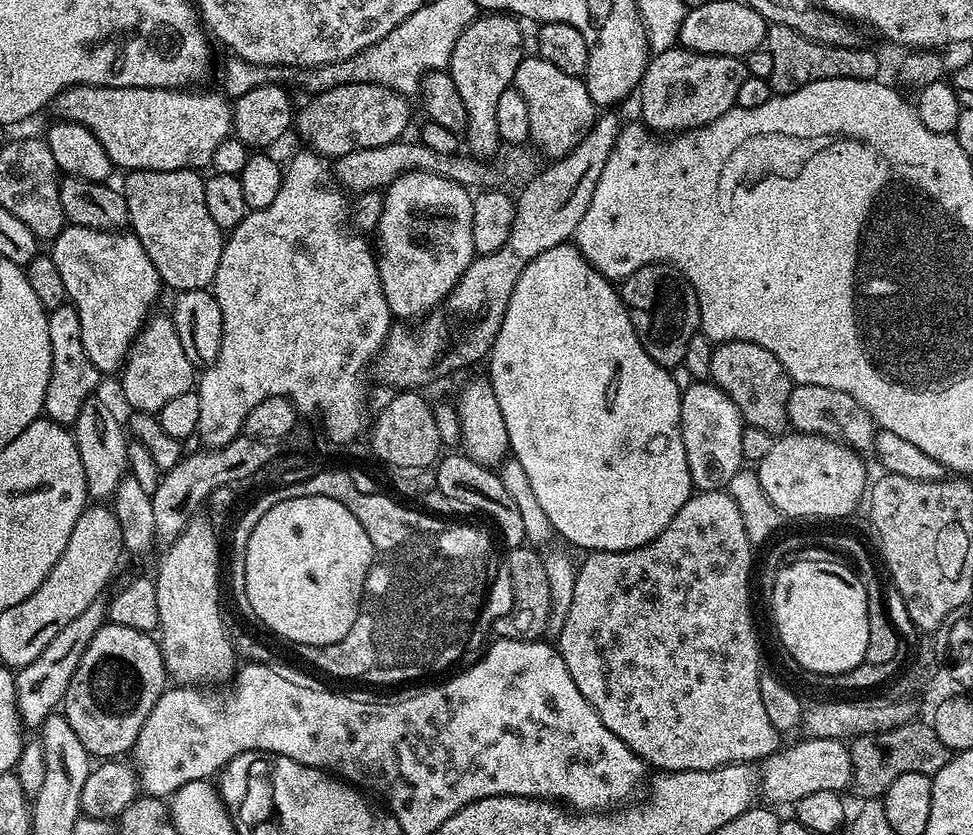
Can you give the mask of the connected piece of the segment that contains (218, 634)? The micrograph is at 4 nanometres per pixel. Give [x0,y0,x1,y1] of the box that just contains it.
[154,522,238,686]

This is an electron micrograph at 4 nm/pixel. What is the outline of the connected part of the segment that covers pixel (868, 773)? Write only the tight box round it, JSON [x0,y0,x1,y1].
[851,722,950,798]

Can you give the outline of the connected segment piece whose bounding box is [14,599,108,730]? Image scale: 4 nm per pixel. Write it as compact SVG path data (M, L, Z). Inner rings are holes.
M103 599L90 602L74 622L62 626L58 634L54 634L54 639L50 641L50 646L34 658L25 668L19 669L15 673L16 682L16 708L20 712L20 718L25 729L39 729L48 715L55 713L64 703L64 695L70 686L70 678L74 678L74 670L78 670L78 662L82 654L86 654L86 646L98 634L98 630L104 627L108 620L108 605Z

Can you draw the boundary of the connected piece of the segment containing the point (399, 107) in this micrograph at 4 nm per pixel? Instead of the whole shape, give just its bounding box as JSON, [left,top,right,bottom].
[294,84,412,158]

